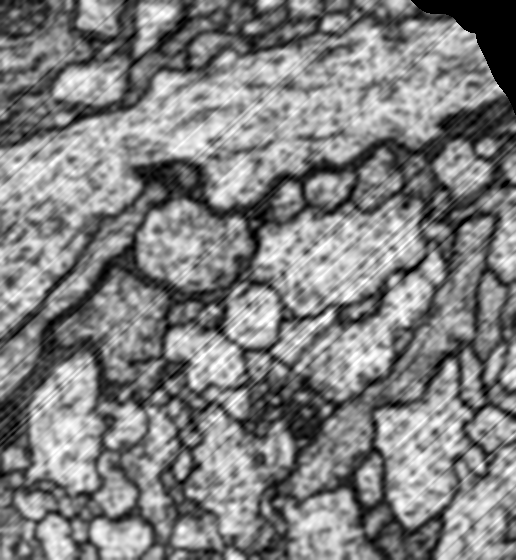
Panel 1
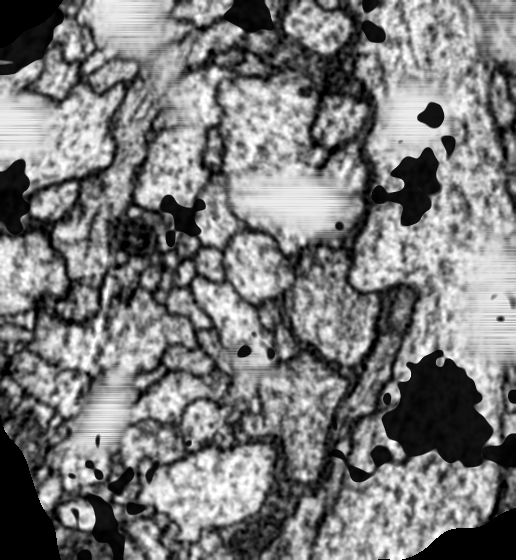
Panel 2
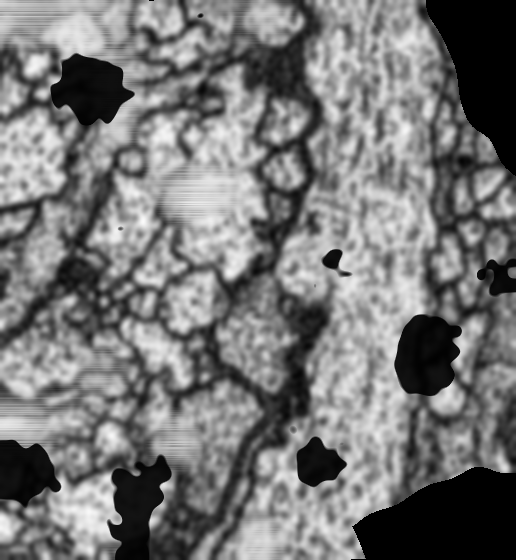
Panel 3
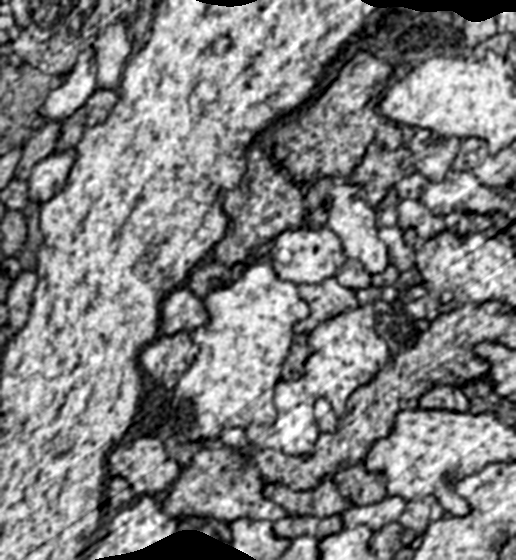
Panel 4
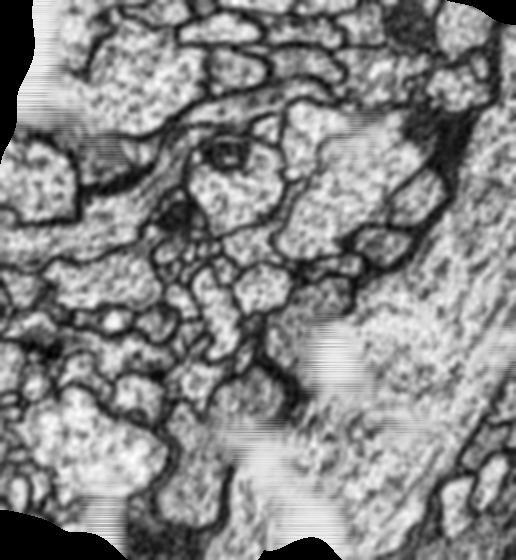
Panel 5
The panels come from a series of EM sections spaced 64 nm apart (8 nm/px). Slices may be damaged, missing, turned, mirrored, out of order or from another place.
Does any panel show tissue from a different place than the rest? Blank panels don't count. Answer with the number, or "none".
none

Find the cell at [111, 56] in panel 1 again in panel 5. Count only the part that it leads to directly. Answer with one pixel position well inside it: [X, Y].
[456, 517]

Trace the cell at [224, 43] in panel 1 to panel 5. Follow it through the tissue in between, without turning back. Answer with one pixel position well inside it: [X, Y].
[508, 404]

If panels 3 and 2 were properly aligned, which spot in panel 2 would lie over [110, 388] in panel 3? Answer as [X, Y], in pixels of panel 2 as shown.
[196, 364]

